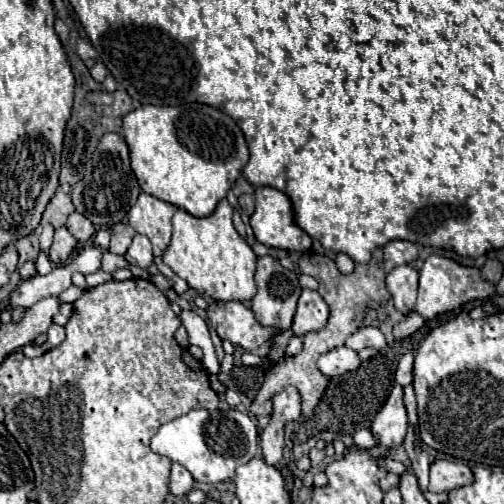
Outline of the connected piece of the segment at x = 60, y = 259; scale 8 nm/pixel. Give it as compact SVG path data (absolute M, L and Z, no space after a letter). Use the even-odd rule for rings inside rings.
M66 227L56 229L56 233L54 233L54 243L52 243L52 249L50 249L50 261L52 261L54 265L64 263L64 261L72 255L72 251L74 251L76 245L78 245L76 237L74 237Z

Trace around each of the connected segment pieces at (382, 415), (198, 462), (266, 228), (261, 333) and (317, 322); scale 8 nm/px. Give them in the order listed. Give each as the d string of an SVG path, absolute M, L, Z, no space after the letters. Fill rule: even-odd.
M394 385L384 407L374 417L370 425L370 433L376 437L378 447L396 449L404 441L406 427L408 427L408 419L406 419L406 409L402 403L402 387Z
M194 409L158 429L150 443L152 451L180 463L190 471L198 483L224 483L234 479L234 469L240 463L248 463L258 453L258 429L254 421L238 411L206 411Z
M256 187L254 197L256 209L250 217L250 227L256 241L286 251L310 251L312 239L294 223L290 199L282 191Z
M214 301L208 307L208 319L220 339L230 341L234 347L242 347L246 351L258 349L262 343L272 339L272 329L260 327L256 323L252 311L244 307L240 301Z
M302 289L302 295L298 299L298 309L294 315L292 331L294 335L306 335L310 331L320 331L328 321L328 305L320 297L318 291Z

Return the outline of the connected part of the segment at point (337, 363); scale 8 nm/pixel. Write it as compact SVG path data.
M336 347L336 349L320 355L320 359L318 359L318 369L326 377L344 375L346 371L358 369L358 365L360 365L358 353L348 347Z

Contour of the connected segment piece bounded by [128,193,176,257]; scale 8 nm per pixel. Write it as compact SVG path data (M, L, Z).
M140 193L136 205L128 211L128 223L152 243L154 257L160 257L172 237L172 215L176 207L148 193Z

